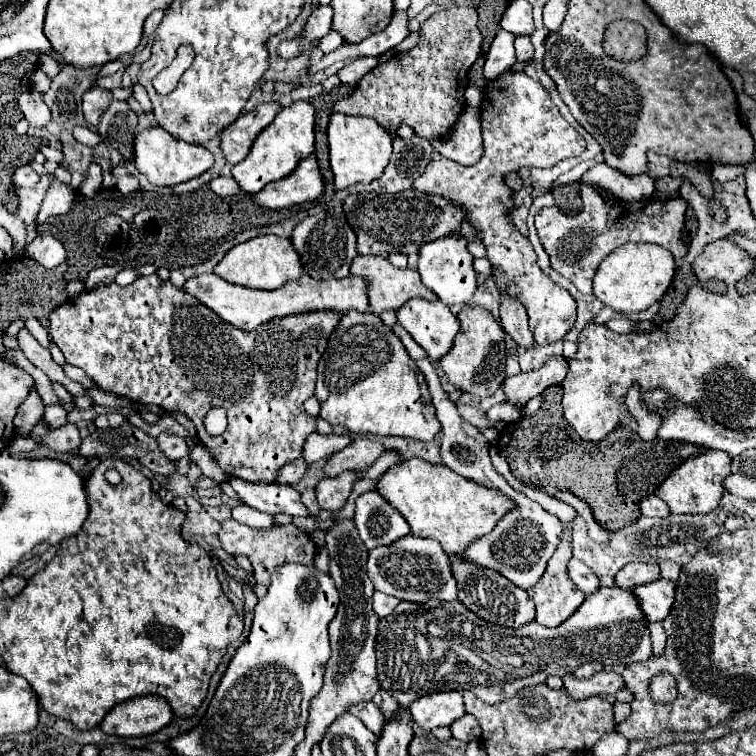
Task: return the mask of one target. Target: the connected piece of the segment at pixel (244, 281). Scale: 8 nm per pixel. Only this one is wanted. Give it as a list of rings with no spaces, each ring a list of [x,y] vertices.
[[[261,235],[253,237],[245,243],[235,245],[215,267],[215,273],[229,283],[251,287],[251,289],[277,289],[287,281],[295,281],[301,277],[303,267],[297,251],[293,249],[289,239],[277,235]]]

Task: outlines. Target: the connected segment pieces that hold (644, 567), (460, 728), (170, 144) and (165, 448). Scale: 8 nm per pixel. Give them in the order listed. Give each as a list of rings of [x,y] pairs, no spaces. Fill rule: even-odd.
[[[629,563],[615,575],[615,583],[617,583],[617,587],[633,589],[637,585],[655,581],[657,577],[659,577],[657,563]]]
[[[463,715],[461,719],[457,719],[457,723],[451,725],[451,733],[455,739],[469,743],[481,737],[481,727],[473,715]]]
[[[151,127],[151,129],[143,129],[137,137],[135,137],[135,157],[133,157],[137,169],[153,183],[159,187],[167,187],[167,185],[179,185],[185,183],[189,179],[199,177],[201,173],[205,173],[207,169],[213,167],[213,155],[201,147],[201,145],[191,145],[185,143],[173,135],[169,135],[165,129],[161,127]]]
[[[161,433],[157,437],[157,443],[159,443],[161,451],[165,453],[165,457],[169,461],[177,461],[177,459],[181,459],[181,457],[185,457],[189,453],[189,449],[185,445],[185,439],[183,437],[177,437],[173,433]]]

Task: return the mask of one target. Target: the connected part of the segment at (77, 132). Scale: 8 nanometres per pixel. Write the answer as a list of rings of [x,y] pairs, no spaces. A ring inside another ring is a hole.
[[[75,127],[73,136],[78,142],[87,146],[95,146],[95,141],[101,141],[101,137],[95,135],[95,133],[87,127]]]

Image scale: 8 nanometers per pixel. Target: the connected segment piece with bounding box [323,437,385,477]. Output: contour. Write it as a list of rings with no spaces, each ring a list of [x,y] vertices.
[[[359,437],[353,439],[343,451],[331,455],[323,471],[327,477],[337,477],[343,471],[367,471],[383,451],[383,443]]]

